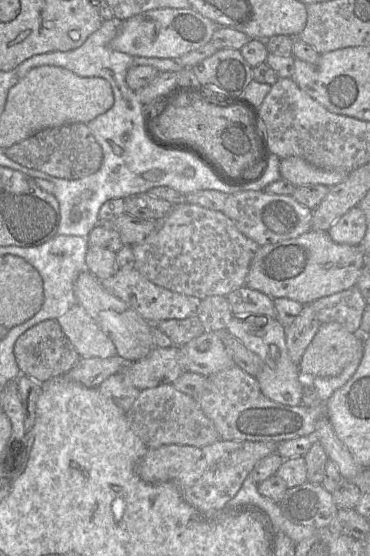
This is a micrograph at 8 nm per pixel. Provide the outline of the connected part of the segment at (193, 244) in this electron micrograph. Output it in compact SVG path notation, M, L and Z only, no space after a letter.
M182 200L144 241L132 246L135 268L152 283L197 298L228 295L246 284L250 263L260 245L243 235L221 211Z

